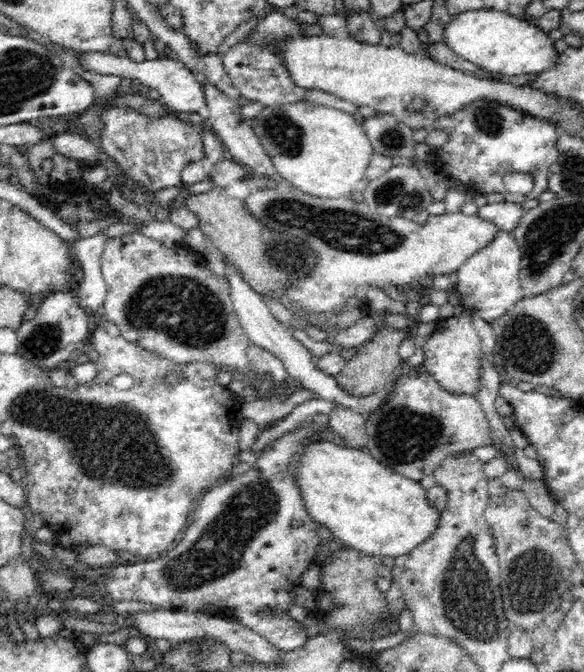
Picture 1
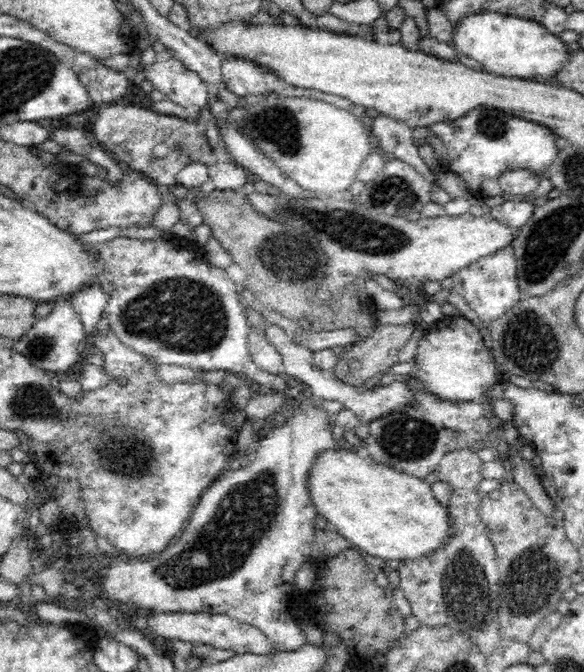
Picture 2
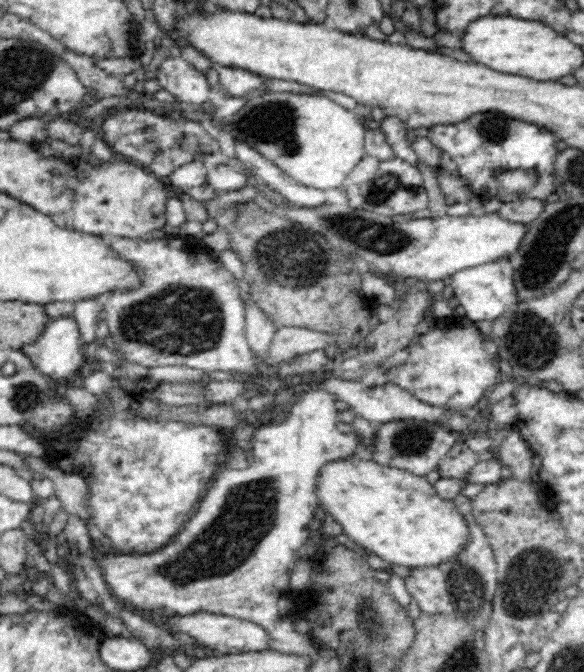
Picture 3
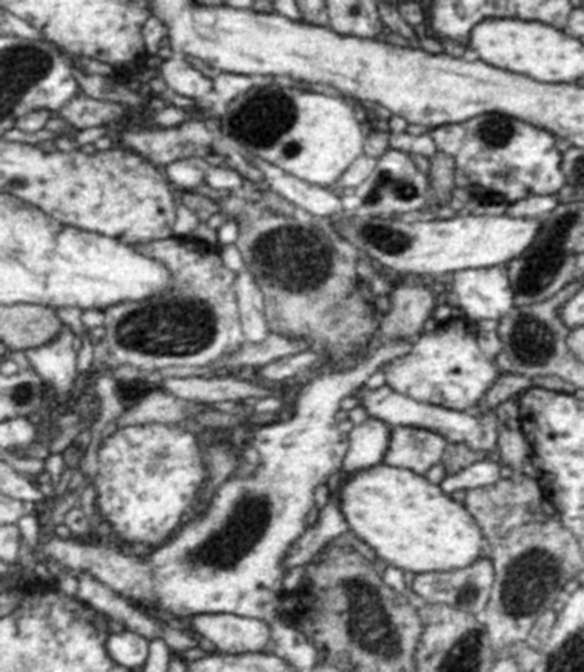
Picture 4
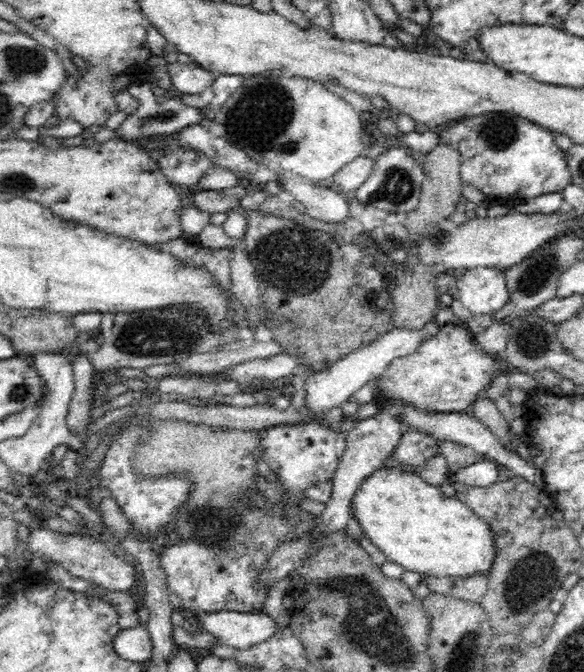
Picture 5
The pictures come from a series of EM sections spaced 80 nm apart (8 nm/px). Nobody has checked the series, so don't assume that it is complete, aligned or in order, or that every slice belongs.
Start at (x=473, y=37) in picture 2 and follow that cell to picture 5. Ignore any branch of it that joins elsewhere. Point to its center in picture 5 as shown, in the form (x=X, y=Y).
(x=554, y=57)

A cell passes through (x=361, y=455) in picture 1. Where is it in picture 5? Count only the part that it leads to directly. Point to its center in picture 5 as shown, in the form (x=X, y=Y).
(x=418, y=528)

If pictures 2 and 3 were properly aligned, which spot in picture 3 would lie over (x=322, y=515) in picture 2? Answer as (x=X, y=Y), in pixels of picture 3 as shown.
(x=322, y=515)

